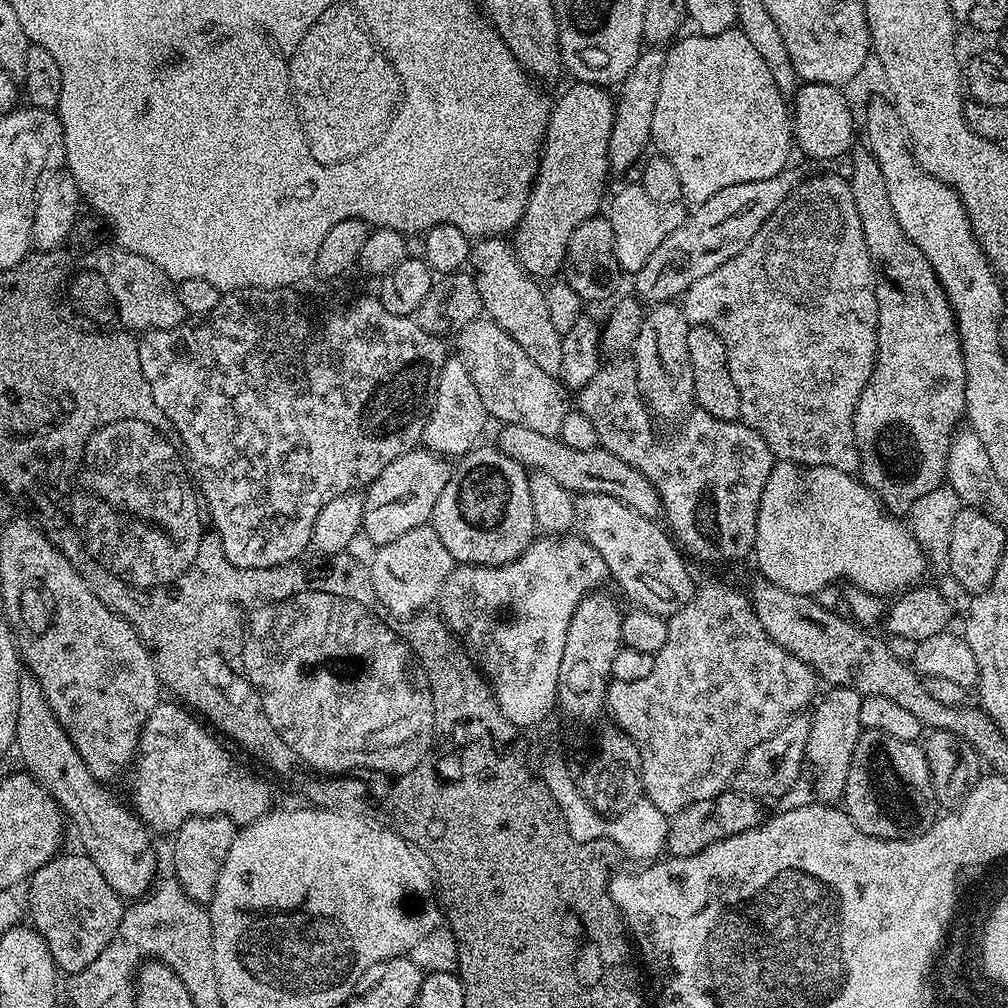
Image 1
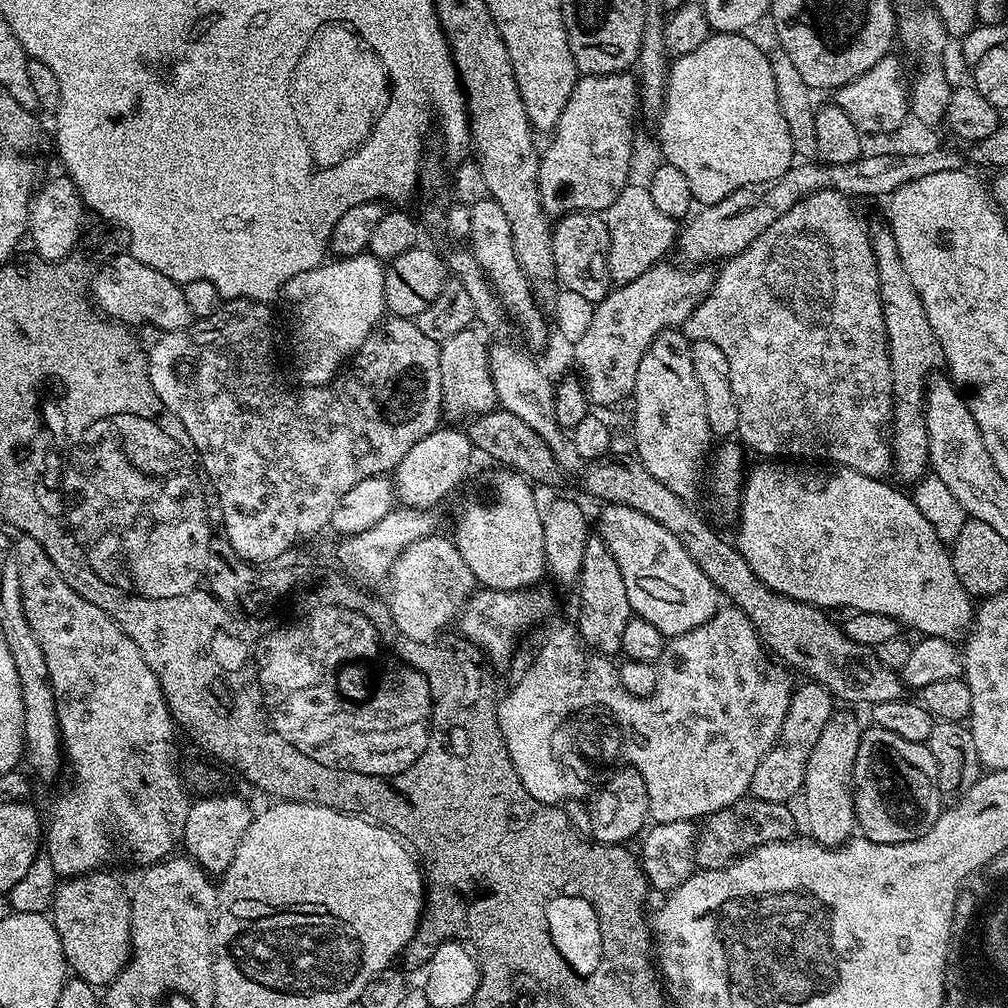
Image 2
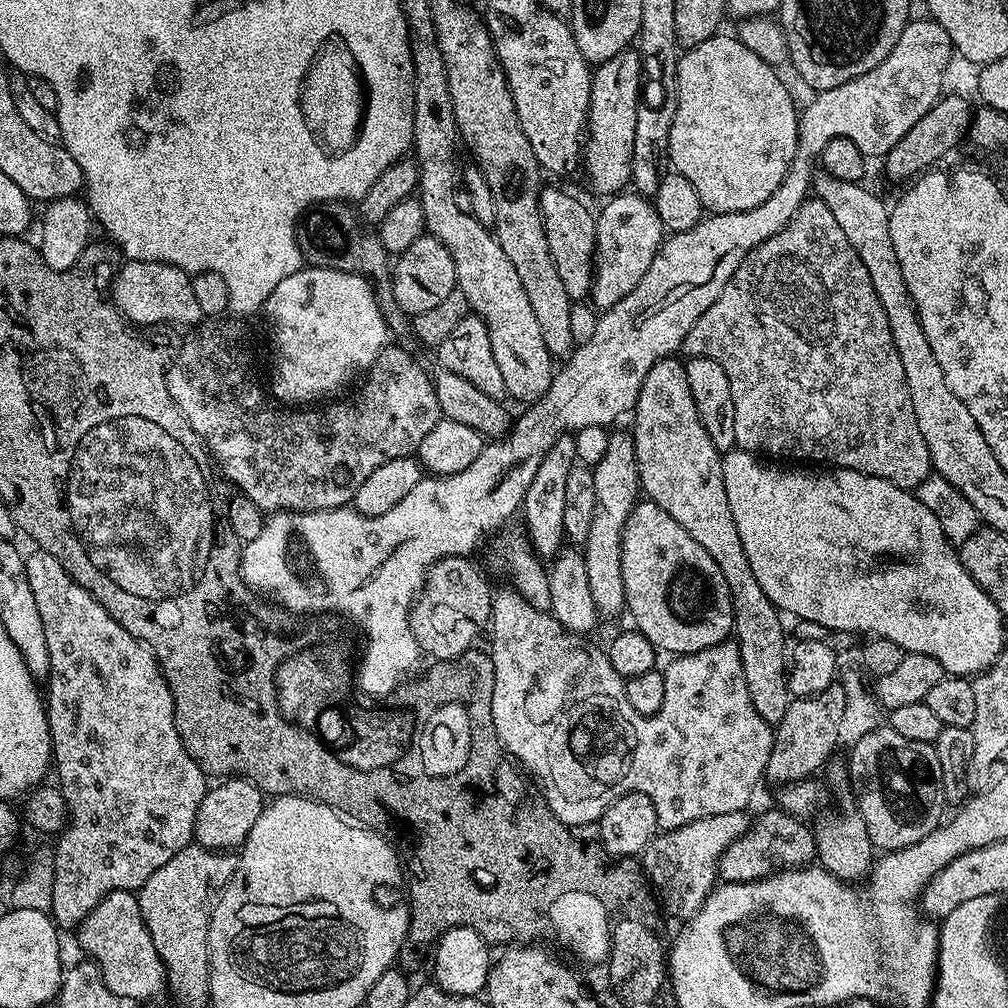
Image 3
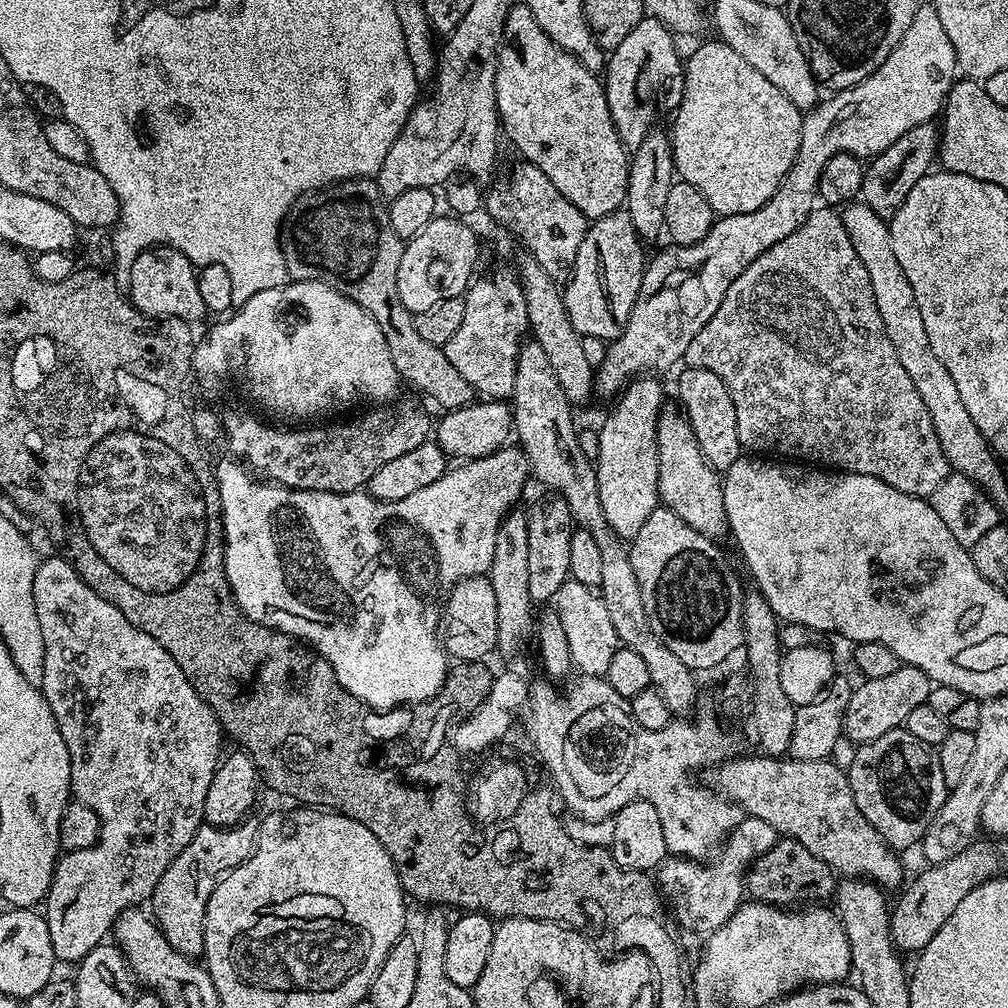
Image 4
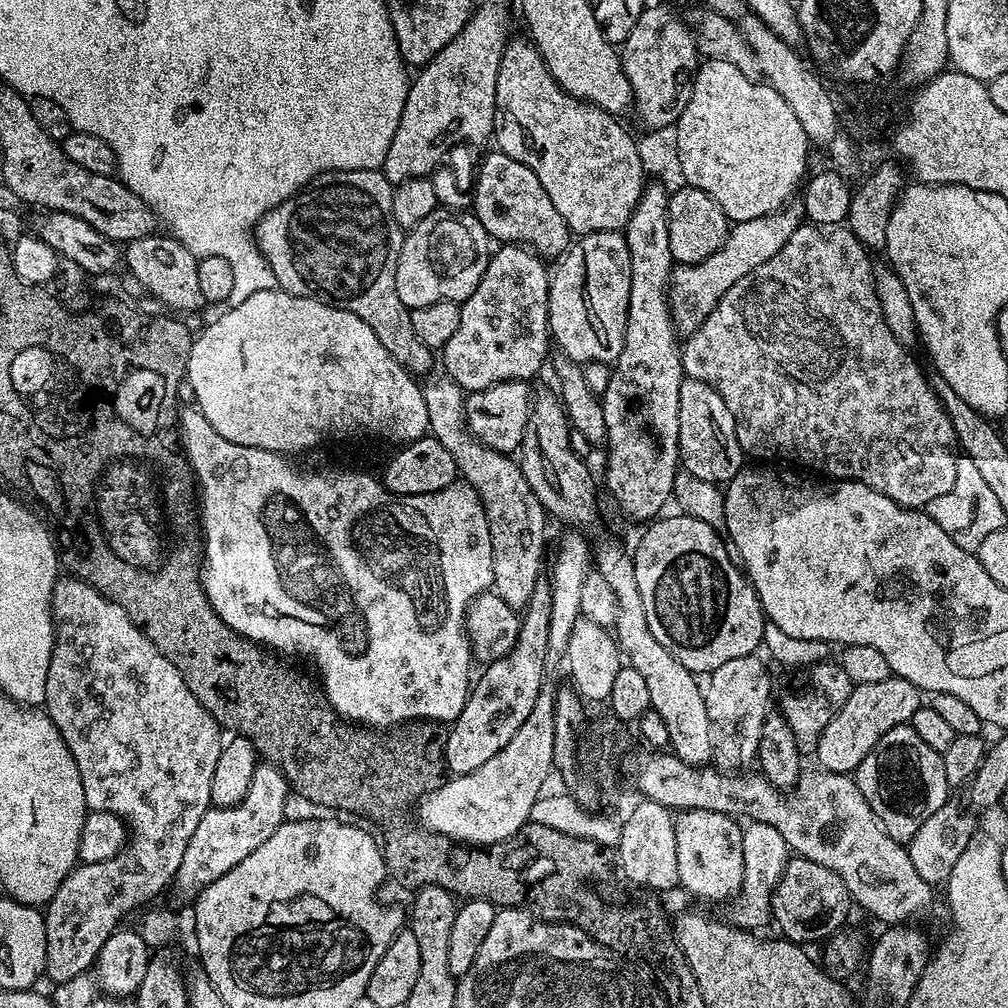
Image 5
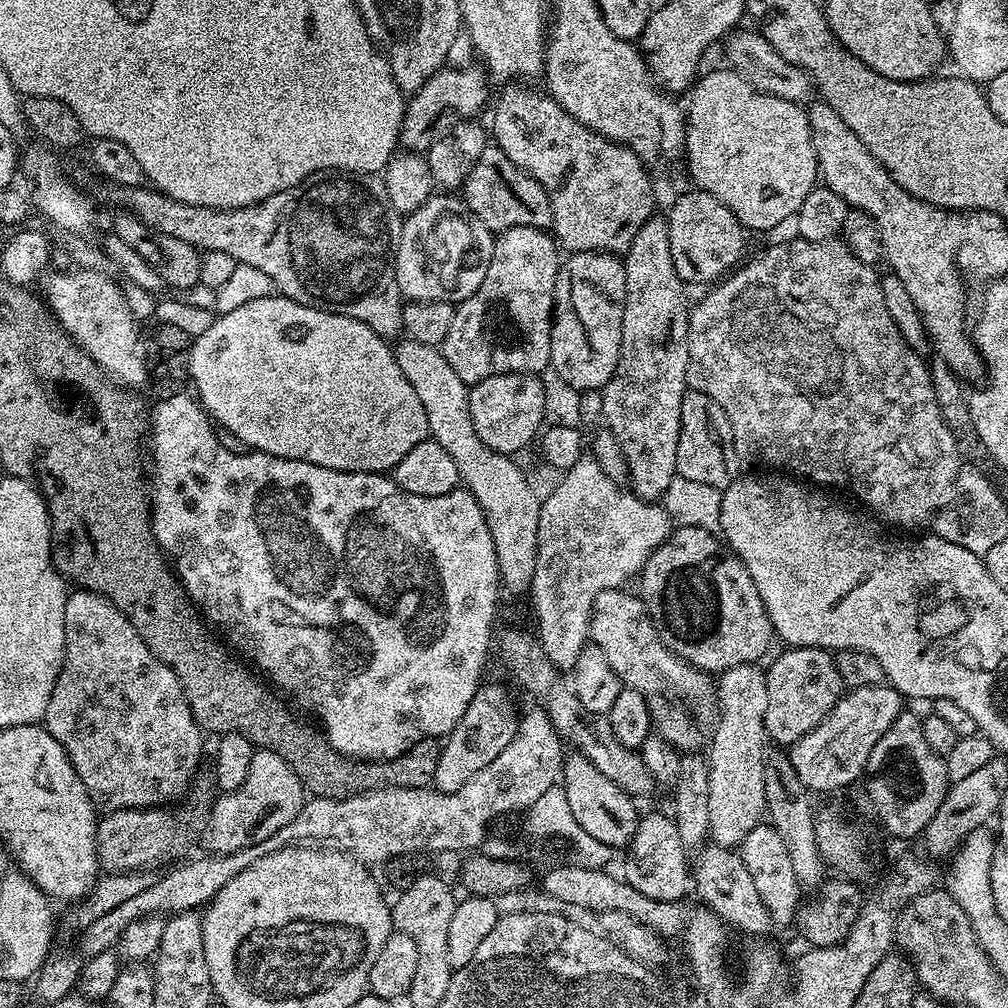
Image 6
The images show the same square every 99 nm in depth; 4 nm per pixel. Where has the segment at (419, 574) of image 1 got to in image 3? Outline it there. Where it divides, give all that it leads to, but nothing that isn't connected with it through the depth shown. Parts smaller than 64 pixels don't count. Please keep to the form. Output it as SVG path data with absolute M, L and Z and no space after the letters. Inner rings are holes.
M451 556L431 565L424 577L424 589L408 615L410 630L421 653L433 656L433 661L455 660L465 655L475 645L472 643L479 638L480 631L489 627L494 588L472 562L467 556Z

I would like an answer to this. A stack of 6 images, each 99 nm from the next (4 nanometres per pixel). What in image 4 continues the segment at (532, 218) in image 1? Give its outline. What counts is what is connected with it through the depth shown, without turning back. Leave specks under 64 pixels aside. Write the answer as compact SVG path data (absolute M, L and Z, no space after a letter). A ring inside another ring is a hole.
M645 15L638 22L638 26L634 26L634 30L630 30L630 34L626 34L626 38L618 42L616 48L611 49L607 57L606 71L602 76L606 102L610 106L610 114L618 130L618 138L629 150L642 146L642 138L646 138L646 134L653 131L655 124L652 123L656 120L656 103L660 100L660 91L667 84L676 89L681 87L684 64L682 56L680 60L680 52L676 49L676 43L678 43L677 37L669 32L665 24L658 22L653 16Z

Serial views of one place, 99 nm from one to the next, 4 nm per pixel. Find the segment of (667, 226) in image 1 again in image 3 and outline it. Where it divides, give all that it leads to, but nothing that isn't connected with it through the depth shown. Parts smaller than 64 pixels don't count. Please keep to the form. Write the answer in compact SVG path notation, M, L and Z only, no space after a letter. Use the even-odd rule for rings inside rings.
M625 190L603 201L604 209L596 216L596 254L598 274L593 275L590 300L603 310L622 302L638 282L642 274L650 270L654 254L666 239L662 218L658 218L655 203L635 190Z

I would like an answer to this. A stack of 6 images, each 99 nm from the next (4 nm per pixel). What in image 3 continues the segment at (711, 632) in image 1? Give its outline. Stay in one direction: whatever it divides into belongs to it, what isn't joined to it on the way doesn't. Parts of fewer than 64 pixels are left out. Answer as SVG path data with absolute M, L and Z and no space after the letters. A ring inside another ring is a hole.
M511 586L497 587L492 593L492 619L490 621L490 646L488 653L491 662L494 663L494 693L491 699L491 717L494 719L495 732L499 736L505 751L526 770L527 768L540 780L544 788L547 809L554 813L559 821L571 828L579 828L584 824L592 825L599 821L605 810L628 792L641 792L654 802L654 810L658 814L658 825L661 829L674 829L686 826L696 819L706 818L708 815L730 814L731 811L742 811L749 807L752 800L752 791L756 783L762 780L764 771L770 758L772 749L773 725L768 724L754 710L754 702L750 702L750 694L746 690L746 678L742 670L742 658L740 649L735 643L725 642L718 646L710 646L706 650L698 650L690 656L676 656L663 669L664 681L666 682L666 698L662 706L652 716L638 714L634 706L627 701L624 677L619 676L610 666L607 651L603 647L588 648L580 644L579 635L567 632L552 615L551 611L543 612L534 610L522 598L522 594Z

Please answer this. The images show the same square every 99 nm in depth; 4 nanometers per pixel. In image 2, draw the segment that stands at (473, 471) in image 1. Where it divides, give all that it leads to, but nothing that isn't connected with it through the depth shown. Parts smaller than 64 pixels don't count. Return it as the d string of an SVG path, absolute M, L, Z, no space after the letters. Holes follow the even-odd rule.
M496 470L485 488L480 488L460 508L456 529L450 532L462 562L470 566L477 585L503 592L519 592L545 579L541 505L536 505L533 485L518 472Z

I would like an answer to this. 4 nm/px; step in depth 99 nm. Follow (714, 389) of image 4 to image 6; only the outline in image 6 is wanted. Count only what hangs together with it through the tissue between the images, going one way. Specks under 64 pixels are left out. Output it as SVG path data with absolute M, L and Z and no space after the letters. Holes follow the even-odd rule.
M685 391L680 407L680 441L676 451L678 475L723 490L741 475L740 467L742 461L734 450L734 434L726 410L706 394Z

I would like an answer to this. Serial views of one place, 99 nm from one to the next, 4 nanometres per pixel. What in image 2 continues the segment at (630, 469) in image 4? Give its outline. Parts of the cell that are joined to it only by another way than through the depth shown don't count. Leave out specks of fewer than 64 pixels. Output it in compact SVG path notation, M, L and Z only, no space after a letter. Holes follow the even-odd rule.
M599 534L589 535L586 542L586 550L582 554L579 588L580 617L574 620L574 624L581 641L596 654L619 653L622 630L626 630L626 622L632 619L634 613L626 598L626 586L622 583L618 562L614 562L614 554L610 554L606 542Z

